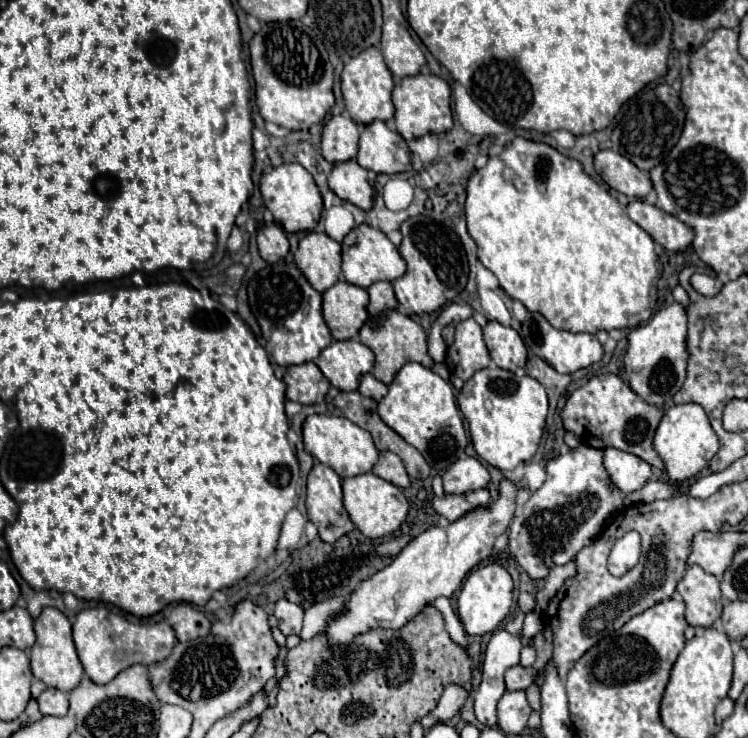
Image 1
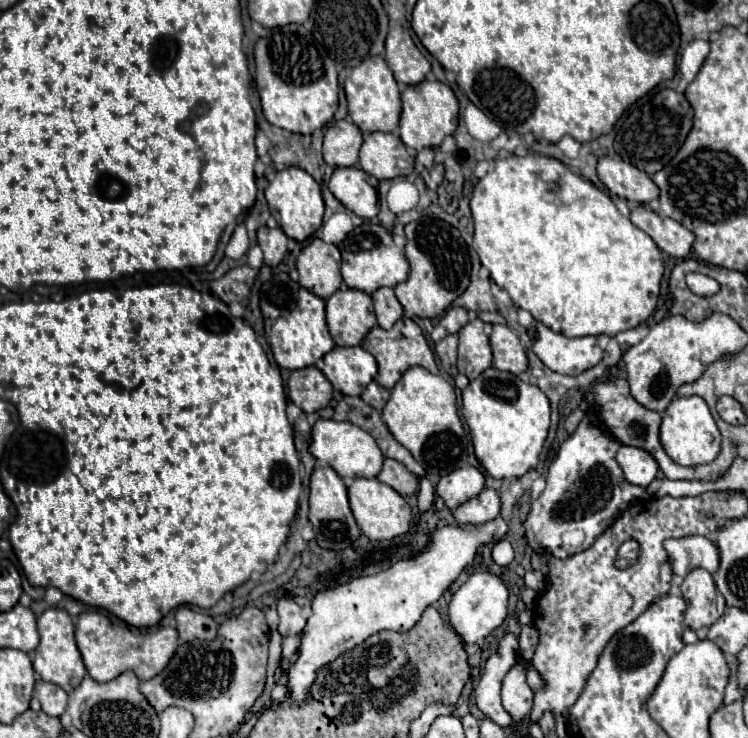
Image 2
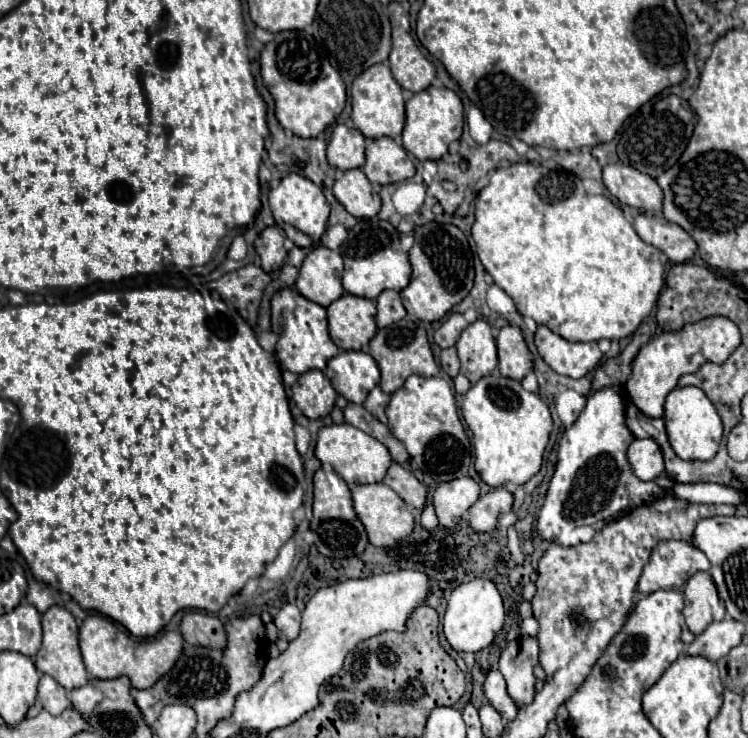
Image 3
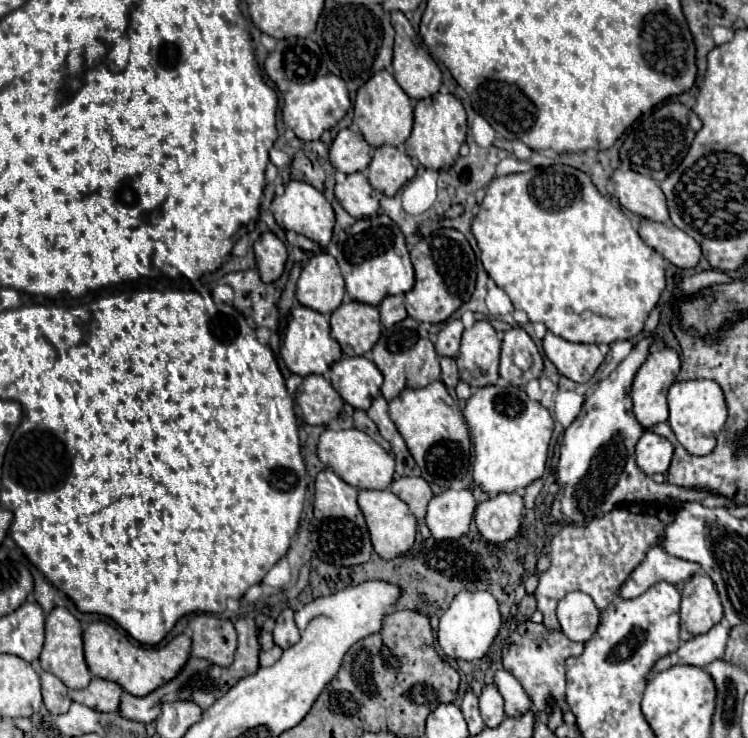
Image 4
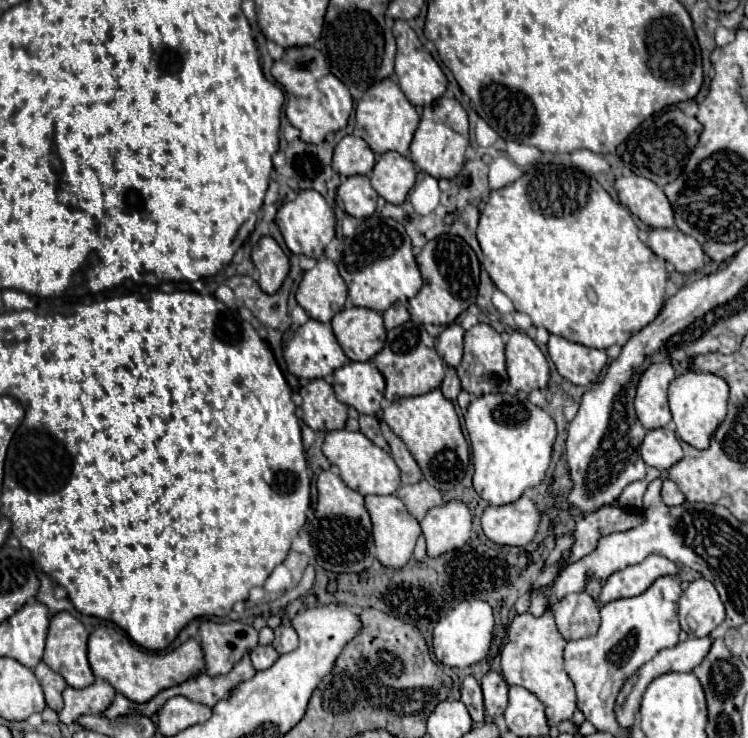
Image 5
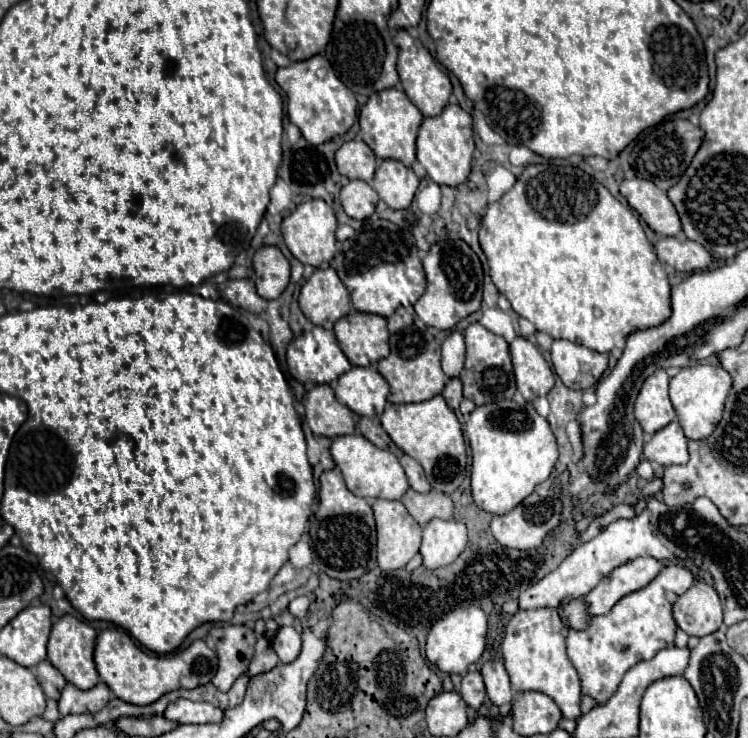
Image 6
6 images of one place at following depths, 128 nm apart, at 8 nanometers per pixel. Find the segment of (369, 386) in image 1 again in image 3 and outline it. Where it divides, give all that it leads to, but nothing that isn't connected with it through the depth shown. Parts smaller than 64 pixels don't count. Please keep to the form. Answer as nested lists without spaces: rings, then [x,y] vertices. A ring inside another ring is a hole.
[[[376,386],[374,390],[370,390],[370,394],[368,394],[366,402],[364,402],[364,408],[368,408],[368,412],[372,412],[380,422],[386,424],[386,422],[388,422],[388,418],[386,418],[388,400],[390,400],[390,396],[384,394],[384,392],[380,390],[380,386]]]

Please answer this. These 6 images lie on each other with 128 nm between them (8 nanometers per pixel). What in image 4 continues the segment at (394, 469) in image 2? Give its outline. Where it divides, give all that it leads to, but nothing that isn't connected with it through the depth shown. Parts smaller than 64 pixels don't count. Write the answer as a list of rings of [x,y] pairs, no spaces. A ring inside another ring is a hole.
[[[396,476],[390,484],[390,490],[408,504],[410,512],[422,520],[426,516],[426,506],[430,498],[434,496],[428,482],[424,478],[414,478],[414,476]]]

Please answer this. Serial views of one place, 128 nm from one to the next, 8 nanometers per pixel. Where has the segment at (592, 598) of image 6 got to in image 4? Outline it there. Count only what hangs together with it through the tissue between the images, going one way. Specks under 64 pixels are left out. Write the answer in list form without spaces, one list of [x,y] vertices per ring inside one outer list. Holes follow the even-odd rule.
[[[654,546],[648,550],[644,562],[626,580],[624,588],[620,588],[620,596],[636,598],[642,592],[646,592],[652,584],[662,582],[662,580],[668,584],[686,582],[698,570],[700,570],[700,564],[670,556],[662,546]]]

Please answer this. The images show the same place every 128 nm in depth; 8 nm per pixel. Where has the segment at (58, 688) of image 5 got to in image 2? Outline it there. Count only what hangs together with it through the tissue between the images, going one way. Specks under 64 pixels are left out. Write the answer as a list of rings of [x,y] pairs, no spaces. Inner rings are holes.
[[[42,680],[42,682],[38,682],[38,686],[36,686],[36,696],[38,696],[40,704],[42,704],[42,710],[44,710],[48,716],[62,716],[62,714],[64,714],[68,696],[66,696],[66,692],[64,692],[60,686]]]

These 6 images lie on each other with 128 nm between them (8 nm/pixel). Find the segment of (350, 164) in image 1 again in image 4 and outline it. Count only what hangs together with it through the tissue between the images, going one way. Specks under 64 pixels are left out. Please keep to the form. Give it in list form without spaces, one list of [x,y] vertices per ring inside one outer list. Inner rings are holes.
[[[362,172],[348,174],[344,182],[336,184],[334,194],[342,208],[354,218],[368,218],[378,212],[378,196]]]

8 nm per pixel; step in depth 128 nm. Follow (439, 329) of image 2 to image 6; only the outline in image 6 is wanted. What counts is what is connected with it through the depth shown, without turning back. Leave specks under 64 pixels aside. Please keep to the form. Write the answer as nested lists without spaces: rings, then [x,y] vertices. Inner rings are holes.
[[[454,330],[446,336],[442,342],[442,370],[446,376],[458,376],[462,366],[464,366],[464,354],[466,354],[466,344],[462,332]]]

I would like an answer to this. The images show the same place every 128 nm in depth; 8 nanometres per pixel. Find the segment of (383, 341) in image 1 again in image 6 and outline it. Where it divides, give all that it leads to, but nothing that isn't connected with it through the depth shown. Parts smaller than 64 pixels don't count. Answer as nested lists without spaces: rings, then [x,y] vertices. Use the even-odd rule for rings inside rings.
[[[418,322],[390,336],[390,356],[378,362],[378,372],[390,384],[388,400],[392,404],[430,400],[432,396],[440,394],[448,382],[448,376],[440,368],[440,346],[434,342],[434,336],[426,332],[426,328],[422,328]]]

